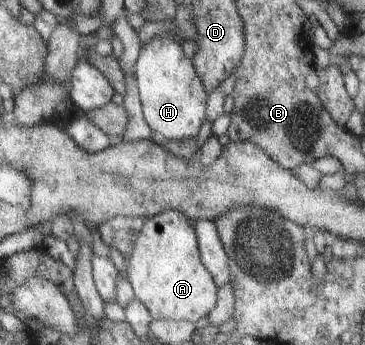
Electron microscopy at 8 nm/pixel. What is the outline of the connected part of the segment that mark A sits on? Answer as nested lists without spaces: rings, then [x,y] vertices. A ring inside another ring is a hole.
[[[163,210],[144,220],[125,272],[133,299],[143,304],[153,320],[195,322],[215,307],[217,286],[201,265],[191,221],[177,210]]]

